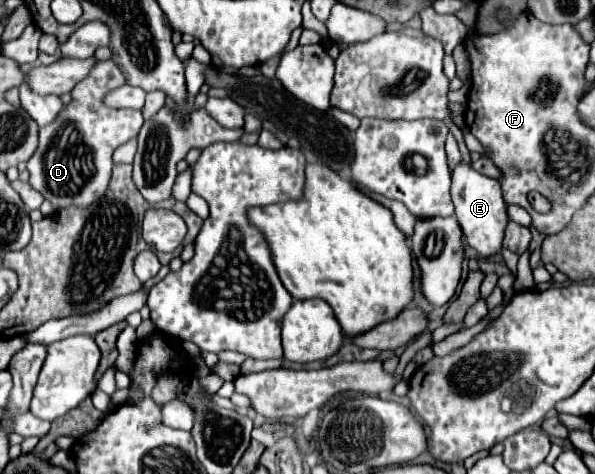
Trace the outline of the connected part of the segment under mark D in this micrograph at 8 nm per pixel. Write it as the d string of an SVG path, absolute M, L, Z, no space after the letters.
M97 62L89 76L71 92L75 102L65 106L63 114L59 114L51 126L39 130L39 148L27 162L31 174L29 182L53 204L55 210L63 210L63 206L87 206L87 202L101 198L111 178L113 150L139 134L143 126L141 110L115 110L103 106L103 94L123 84L125 78L115 62Z

